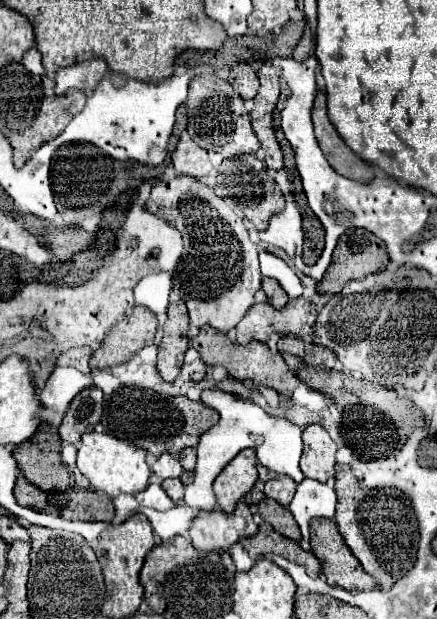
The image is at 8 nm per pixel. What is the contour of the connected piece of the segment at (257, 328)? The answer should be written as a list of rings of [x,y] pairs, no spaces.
[[[305,297],[291,299],[283,309],[275,309],[271,303],[255,303],[237,325],[237,343],[249,343],[257,339],[267,343],[271,333],[305,337],[313,333],[317,313],[311,313],[311,301]]]

